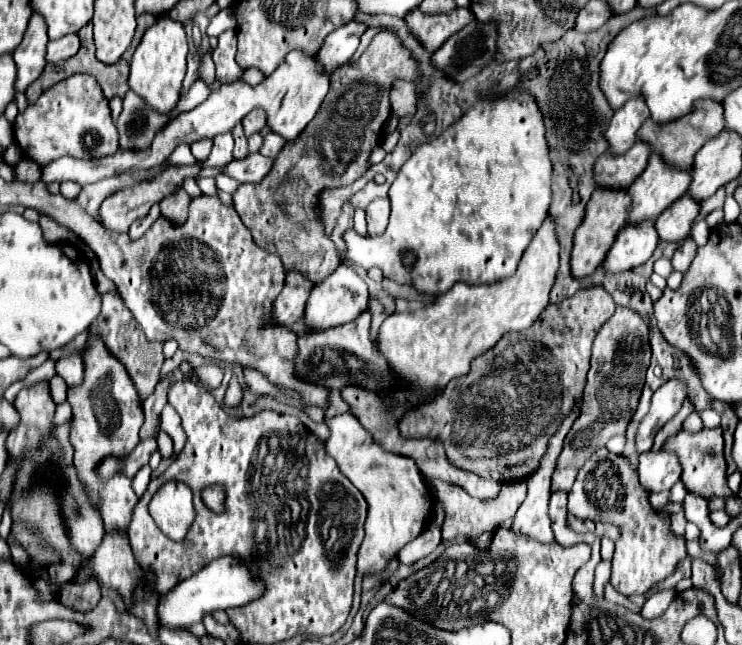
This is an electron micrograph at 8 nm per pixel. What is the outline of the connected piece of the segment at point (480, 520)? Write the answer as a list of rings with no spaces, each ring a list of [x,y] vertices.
[[[429,480],[429,484],[433,486],[435,500],[439,500],[443,504],[443,510],[445,510],[445,520],[441,524],[443,542],[451,542],[451,540],[455,540],[459,536],[473,540],[481,532],[493,532],[499,524],[513,520],[517,508],[521,506],[521,502],[527,496],[525,480],[519,480],[519,482],[513,482],[513,484],[511,482],[503,484],[501,492],[497,494],[497,500],[475,500],[465,490],[453,486],[453,484],[441,482],[441,480]]]

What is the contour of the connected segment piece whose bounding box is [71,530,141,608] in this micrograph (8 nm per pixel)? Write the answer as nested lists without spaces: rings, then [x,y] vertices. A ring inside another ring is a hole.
[[[105,532],[97,552],[77,568],[71,584],[87,582],[87,578],[99,580],[107,588],[117,588],[125,596],[127,608],[131,608],[131,592],[141,578],[141,568],[133,560],[133,552],[125,532]]]

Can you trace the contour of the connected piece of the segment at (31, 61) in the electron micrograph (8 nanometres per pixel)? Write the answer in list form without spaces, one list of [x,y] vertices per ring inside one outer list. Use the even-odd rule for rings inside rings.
[[[33,14],[29,20],[29,28],[25,32],[23,42],[13,52],[13,60],[17,64],[17,78],[15,78],[15,92],[25,92],[27,86],[39,78],[47,60],[45,60],[45,46],[47,46],[47,26],[39,14]]]

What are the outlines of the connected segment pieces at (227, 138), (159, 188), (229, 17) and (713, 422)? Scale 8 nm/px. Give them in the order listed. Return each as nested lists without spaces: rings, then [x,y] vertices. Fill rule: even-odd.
[[[231,132],[219,134],[213,138],[213,150],[209,154],[209,158],[201,161],[202,167],[206,166],[227,166],[229,162],[233,162],[233,136]]]
[[[171,166],[167,168],[165,172],[161,172],[157,178],[153,180],[145,180],[145,182],[139,182],[135,186],[129,186],[125,190],[119,190],[111,196],[107,196],[99,208],[99,216],[101,216],[101,224],[105,228],[109,228],[111,232],[127,232],[129,226],[137,220],[137,218],[143,218],[149,208],[155,204],[155,202],[161,202],[163,196],[171,194],[175,188],[179,188],[183,184],[185,178],[195,178],[199,172],[199,166]]]
[[[225,8],[211,20],[211,24],[207,28],[207,34],[209,36],[219,36],[223,30],[229,30],[229,28],[235,30],[235,26],[237,26],[237,16],[233,16],[233,8]]]
[[[705,408],[705,410],[697,412],[697,414],[701,416],[703,426],[707,426],[707,428],[715,428],[715,426],[719,426],[719,414],[717,414],[713,408]]]

